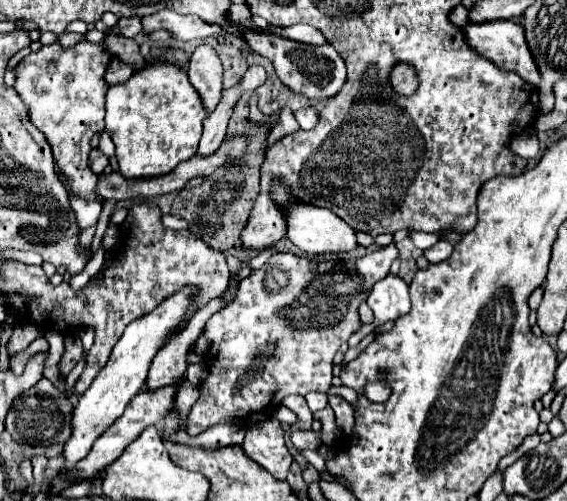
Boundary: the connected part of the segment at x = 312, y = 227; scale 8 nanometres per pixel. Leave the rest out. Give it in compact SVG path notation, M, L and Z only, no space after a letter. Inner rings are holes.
M279 181L273 183L273 199L287 211L287 237L309 257L317 257L325 253L347 253L359 247L355 231L345 221L341 221L335 213L329 213L329 209L319 209L295 201L289 189Z

